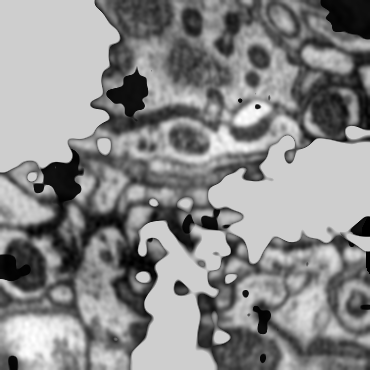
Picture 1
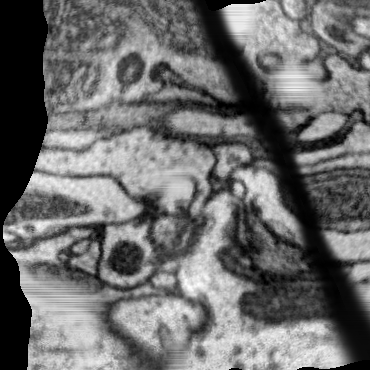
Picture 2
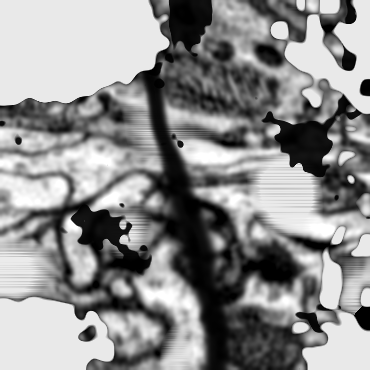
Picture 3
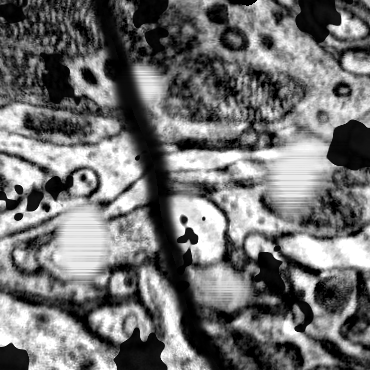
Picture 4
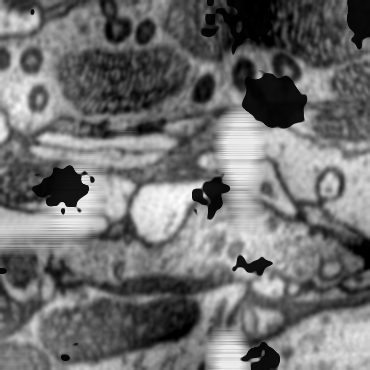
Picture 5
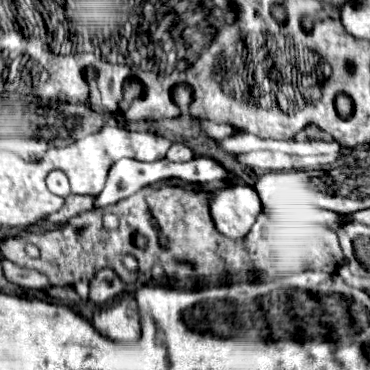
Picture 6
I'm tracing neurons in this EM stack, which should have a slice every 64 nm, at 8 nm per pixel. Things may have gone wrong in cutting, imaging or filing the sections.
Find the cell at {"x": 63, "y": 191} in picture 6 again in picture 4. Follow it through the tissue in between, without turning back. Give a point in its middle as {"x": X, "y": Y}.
{"x": 83, "y": 183}

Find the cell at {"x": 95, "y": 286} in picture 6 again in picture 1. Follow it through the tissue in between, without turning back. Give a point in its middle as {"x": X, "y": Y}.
{"x": 64, "y": 295}

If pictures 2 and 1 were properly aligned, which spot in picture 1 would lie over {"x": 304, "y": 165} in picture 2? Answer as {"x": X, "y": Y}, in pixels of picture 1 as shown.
{"x": 243, "y": 153}

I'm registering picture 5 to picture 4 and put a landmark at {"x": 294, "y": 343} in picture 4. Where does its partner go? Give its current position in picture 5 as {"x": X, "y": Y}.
{"x": 54, "y": 319}

